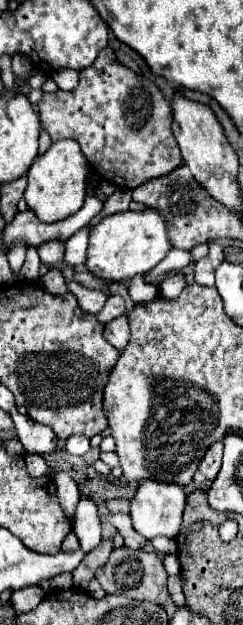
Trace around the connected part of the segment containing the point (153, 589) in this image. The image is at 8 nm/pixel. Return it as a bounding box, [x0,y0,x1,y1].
[95,547,169,605]

